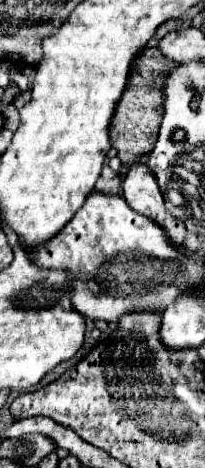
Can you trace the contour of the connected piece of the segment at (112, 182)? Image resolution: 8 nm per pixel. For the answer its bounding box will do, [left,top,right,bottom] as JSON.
[95,166,121,194]

